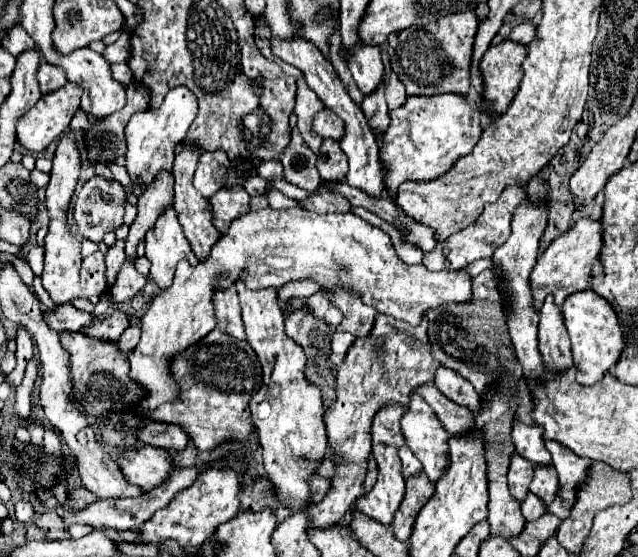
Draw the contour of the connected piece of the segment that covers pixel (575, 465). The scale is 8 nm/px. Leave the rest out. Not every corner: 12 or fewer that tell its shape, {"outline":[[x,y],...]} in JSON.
{"outline":[[544,440],[558,470],[558,496],[548,512],[564,520],[592,460]]}

